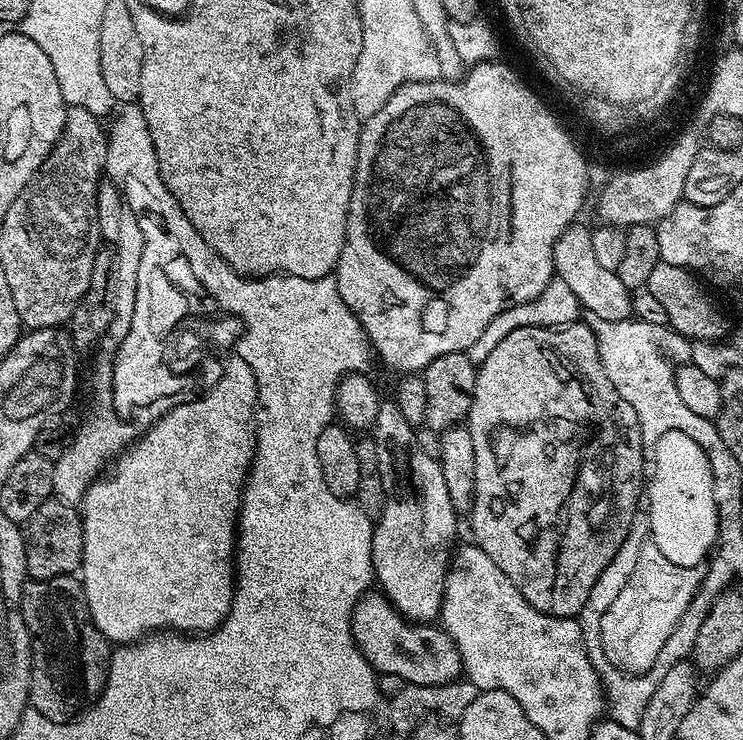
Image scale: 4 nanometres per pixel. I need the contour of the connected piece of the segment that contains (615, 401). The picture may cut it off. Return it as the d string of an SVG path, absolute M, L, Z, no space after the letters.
M577 322L575 324L565 324L558 328L539 328L538 326L526 326L514 330L514 334L506 334L506 338L502 338L502 342L498 342L498 346L494 346L490 358L486 358L486 362L478 365L476 374L476 385L474 386L474 398L472 399L472 408L468 411L468 419L466 427L472 432L474 438L474 458L476 459L476 494L473 500L473 509L470 513L472 519L472 536L477 548L481 548L496 565L505 572L510 578L510 582L521 594L526 598L526 602L530 606L534 606L544 616L562 616L565 618L579 617L580 611L586 604L587 596L596 590L596 583L602 574L602 570L614 558L614 554L618 554L618 546L622 546L622 542L627 538L628 531L631 528L631 522L634 514L642 504L642 489L646 484L646 441L640 433L640 423L638 422L638 414L634 410L634 406L630 402L626 402L622 398L622 394L618 394L618 390L614 390L614 382L610 382L610 378L606 378L606 370L600 361L598 354L598 342L596 335L590 331L587 323Z

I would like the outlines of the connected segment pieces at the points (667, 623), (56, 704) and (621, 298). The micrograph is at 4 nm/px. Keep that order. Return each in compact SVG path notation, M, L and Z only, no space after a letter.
M650 540L644 541L639 548L637 561L631 570L630 578L622 586L621 593L614 598L606 613L600 617L599 640L603 654L616 670L625 675L645 675L659 661L661 648L673 632L681 614L688 609L690 602L699 591L702 572L699 567L680 567L666 559L662 552Z
M59 576L53 580L33 580L31 578L25 579L24 589L20 592L20 613L24 619L24 625L28 627L28 635L32 638L32 685L28 691L28 699L31 707L42 713L48 720L53 720L55 724L69 723L81 715L95 701L96 697L104 690L105 684L98 684L94 686L94 682L90 680L88 674L88 654L86 654L86 630L93 625L92 617L88 615L88 604L84 600L84 586L79 579L75 582L70 582L70 576Z
M582 224L566 228L555 242L553 271L573 291L581 307L591 316L606 321L624 321L631 317L633 297L631 291L622 285L615 272L604 269L595 259L592 233Z

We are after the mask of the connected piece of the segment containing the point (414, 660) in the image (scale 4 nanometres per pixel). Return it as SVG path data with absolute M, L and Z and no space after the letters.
M370 590L360 597L352 614L352 636L356 645L375 671L384 676L402 678L401 681L416 685L435 686L453 683L451 676L420 676L424 664L438 660L439 651L431 645L422 644L423 627L408 621L400 615L390 600L376 590Z

